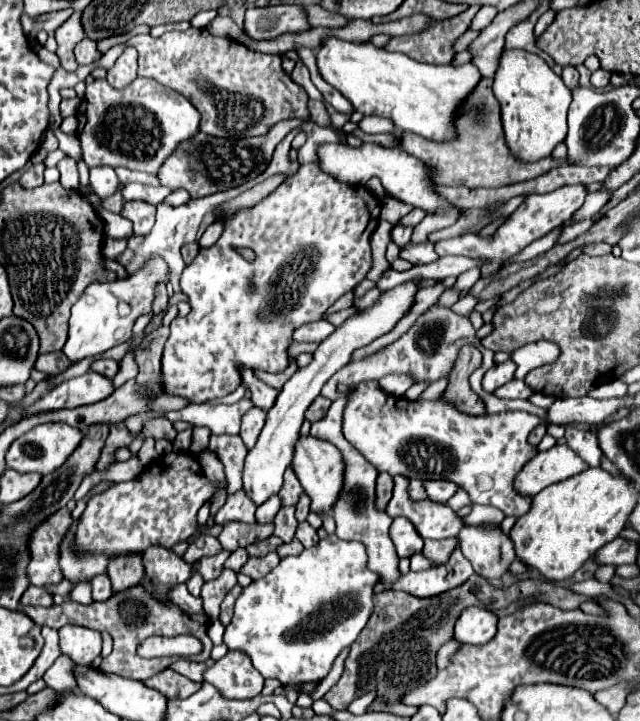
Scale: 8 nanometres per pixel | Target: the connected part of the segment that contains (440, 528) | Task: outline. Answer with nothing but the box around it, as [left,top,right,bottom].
[387,476,465,538]

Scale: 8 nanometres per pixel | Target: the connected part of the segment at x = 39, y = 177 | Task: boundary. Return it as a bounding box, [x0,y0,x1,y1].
[19,164,45,188]

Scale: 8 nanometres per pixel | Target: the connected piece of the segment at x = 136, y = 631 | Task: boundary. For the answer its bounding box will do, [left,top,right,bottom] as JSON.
[19,584,213,680]

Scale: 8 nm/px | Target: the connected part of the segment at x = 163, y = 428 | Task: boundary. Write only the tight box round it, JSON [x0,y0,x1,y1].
[143,418,177,442]

